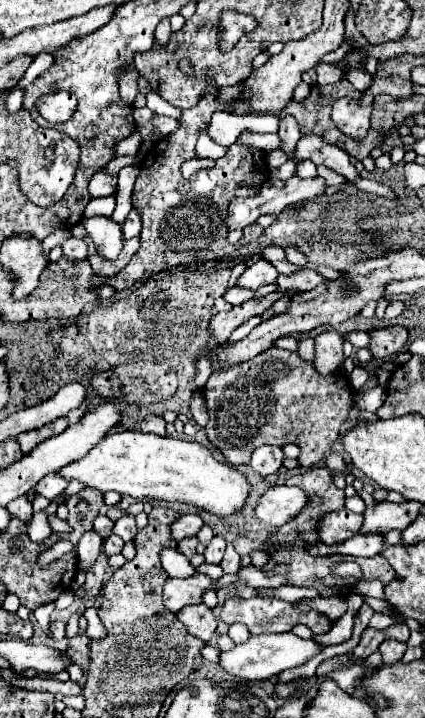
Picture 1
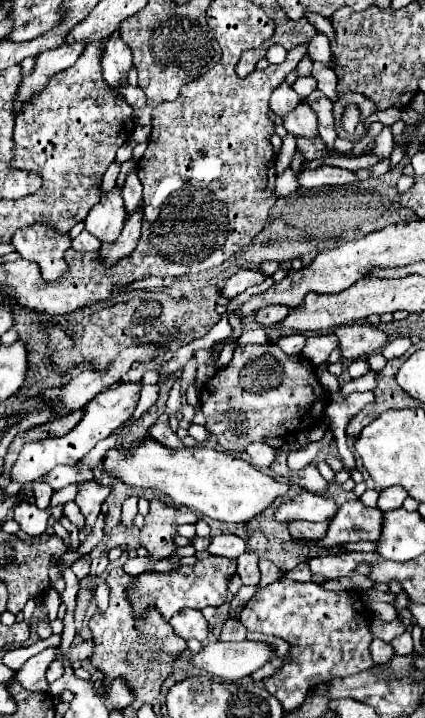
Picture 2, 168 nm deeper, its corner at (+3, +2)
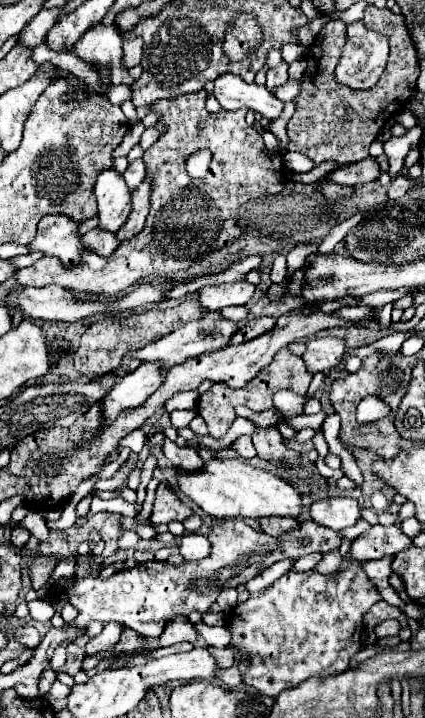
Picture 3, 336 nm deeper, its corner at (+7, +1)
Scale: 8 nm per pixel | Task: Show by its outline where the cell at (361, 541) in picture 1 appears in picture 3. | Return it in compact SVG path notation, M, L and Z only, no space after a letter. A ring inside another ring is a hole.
M184 534L178 542L178 548L180 548L180 556L186 560L186 562L192 562L192 560L202 560L210 554L210 542L206 536L202 534Z

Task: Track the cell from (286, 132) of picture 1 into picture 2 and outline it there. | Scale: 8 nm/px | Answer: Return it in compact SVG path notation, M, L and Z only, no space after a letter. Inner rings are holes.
M284 81L282 87L276 87L276 91L270 97L270 109L278 115L278 117L286 117L296 105L300 103L300 97L296 95L296 91Z

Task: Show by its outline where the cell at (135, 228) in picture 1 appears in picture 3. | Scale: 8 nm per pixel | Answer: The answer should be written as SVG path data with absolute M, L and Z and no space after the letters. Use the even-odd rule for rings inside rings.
M142 158L130 162L128 168L126 168L126 172L124 172L124 178L130 184L130 190L138 188L138 184L144 180L144 176L146 176L146 166L144 166L144 160Z

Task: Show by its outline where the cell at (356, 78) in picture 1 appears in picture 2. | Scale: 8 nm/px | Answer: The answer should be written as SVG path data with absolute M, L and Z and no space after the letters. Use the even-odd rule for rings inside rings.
M320 31L310 39L310 59L320 61L326 67L332 67L334 63L334 57L330 51L330 39Z

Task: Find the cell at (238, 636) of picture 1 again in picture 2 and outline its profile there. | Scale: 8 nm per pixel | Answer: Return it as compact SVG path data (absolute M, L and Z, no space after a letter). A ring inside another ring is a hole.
M228 619L222 627L220 639L222 641L244 641L246 639L246 627L238 619Z

